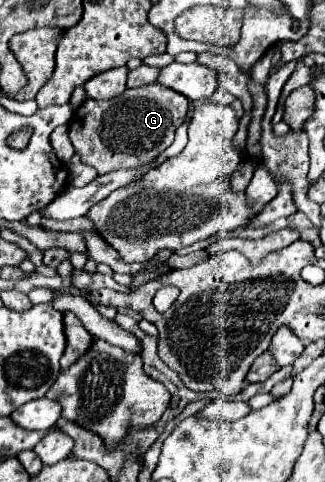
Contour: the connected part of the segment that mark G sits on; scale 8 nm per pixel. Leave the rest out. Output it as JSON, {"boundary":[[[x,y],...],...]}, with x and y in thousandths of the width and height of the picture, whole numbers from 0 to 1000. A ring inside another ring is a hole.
{"boundary":[[[480,172],[388,185],[375,197],[326,210],[265,205],[209,255],[215,293],[252,334],[283,342],[302,363],[363,351],[412,351],[462,338],[535,293],[542,268],[578,234],[578,214],[585,210],[566,205],[566,197],[542,197],[542,189],[517,189]]]}

